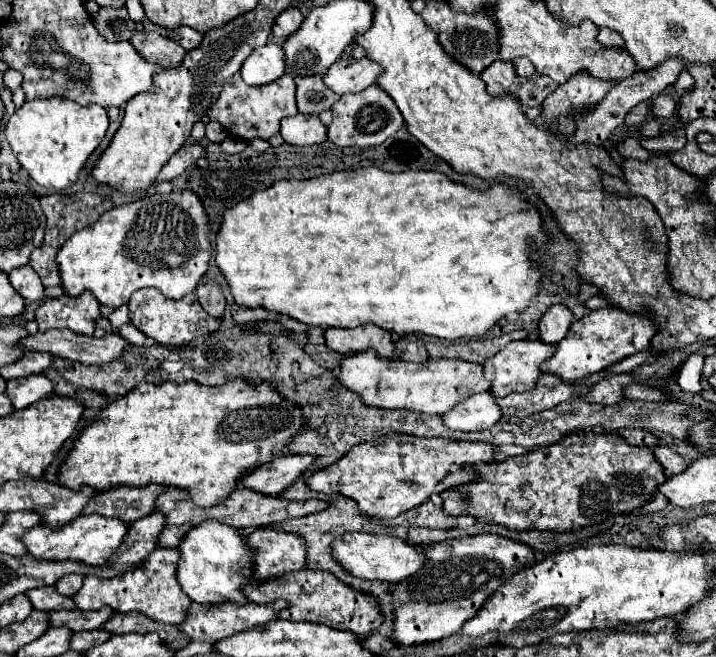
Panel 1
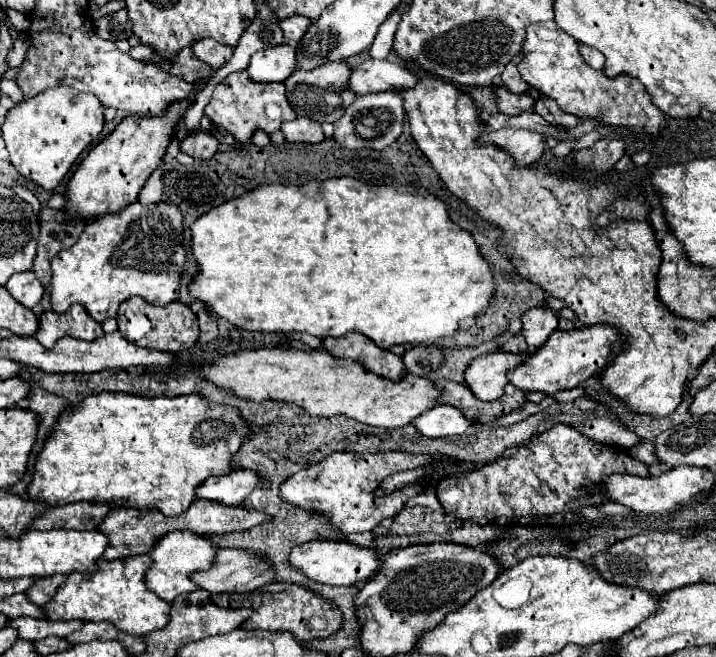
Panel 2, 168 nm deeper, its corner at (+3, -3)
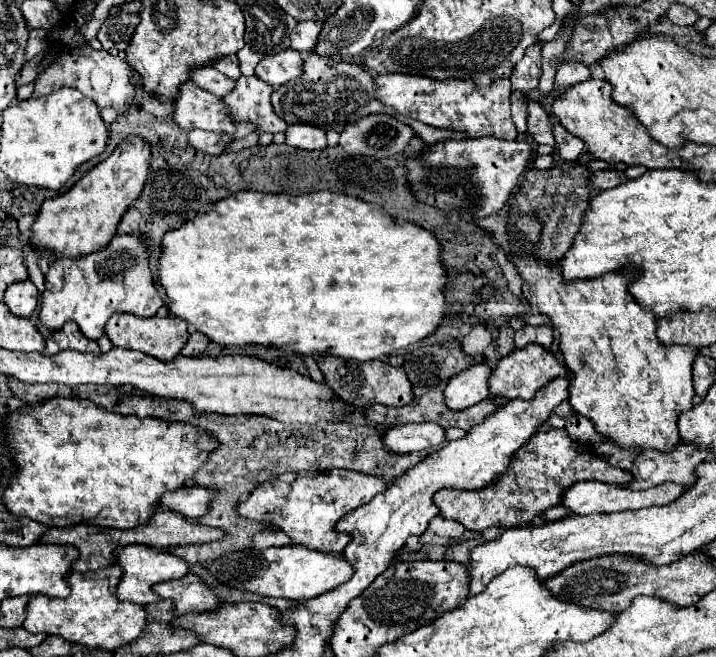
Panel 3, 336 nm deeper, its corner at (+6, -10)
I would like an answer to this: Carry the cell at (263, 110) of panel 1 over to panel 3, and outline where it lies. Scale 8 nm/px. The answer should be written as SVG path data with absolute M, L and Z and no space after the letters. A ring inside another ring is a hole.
M241 76L235 88L225 94L221 102L227 106L233 124L251 122L259 134L285 132L287 122L273 112L271 94L273 86L263 80L255 80L255 76Z

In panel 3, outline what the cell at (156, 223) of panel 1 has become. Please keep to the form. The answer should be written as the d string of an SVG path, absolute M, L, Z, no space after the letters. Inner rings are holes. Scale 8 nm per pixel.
M115 234L113 240L107 244L107 248L85 254L79 258L59 258L49 264L49 270L45 274L45 292L43 292L43 302L41 302L41 322L49 330L59 330L65 322L73 320L79 324L81 332L89 340L97 340L103 336L103 328L107 320L115 312L131 312L143 318L149 318L157 314L157 310L163 306L163 296L157 290L155 276L151 272L151 262L149 262L149 250L147 250L147 238L141 234Z

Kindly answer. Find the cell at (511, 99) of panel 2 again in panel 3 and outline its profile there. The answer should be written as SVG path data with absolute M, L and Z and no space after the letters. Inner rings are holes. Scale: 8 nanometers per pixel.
M529 100L527 102L527 134L537 142L537 144L549 144L555 146L553 140L553 130L551 130L551 120L549 114L539 106L539 102Z

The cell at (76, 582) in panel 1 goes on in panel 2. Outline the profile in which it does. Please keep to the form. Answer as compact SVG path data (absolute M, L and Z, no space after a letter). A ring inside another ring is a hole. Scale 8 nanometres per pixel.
M54 575L54 577L46 577L42 581L36 581L28 591L26 591L26 597L30 601L34 601L36 605L46 605L52 595L56 593L56 589L66 581L66 575Z

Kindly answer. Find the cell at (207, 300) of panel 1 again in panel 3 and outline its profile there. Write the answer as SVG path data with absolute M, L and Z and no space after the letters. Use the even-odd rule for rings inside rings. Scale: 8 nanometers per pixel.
M193 330L191 336L189 336L189 342L185 344L185 348L183 348L181 354L183 356L201 356L201 354L205 354L205 350L207 350L209 344L211 344L211 340L205 334Z

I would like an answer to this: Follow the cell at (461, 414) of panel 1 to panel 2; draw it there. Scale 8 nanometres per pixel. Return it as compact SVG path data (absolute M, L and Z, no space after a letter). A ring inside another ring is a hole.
M450 405L432 407L430 411L416 417L416 421L412 421L412 425L416 427L416 431L420 435L430 437L430 439L462 435L470 427L468 419L456 407L450 407Z

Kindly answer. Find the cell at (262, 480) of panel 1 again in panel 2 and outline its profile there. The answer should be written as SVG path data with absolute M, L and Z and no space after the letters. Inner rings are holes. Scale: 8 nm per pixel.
M234 469L228 475L208 477L204 485L198 485L196 497L220 501L222 505L240 505L242 499L246 499L254 491L254 487L258 487L258 483L260 479L254 471Z

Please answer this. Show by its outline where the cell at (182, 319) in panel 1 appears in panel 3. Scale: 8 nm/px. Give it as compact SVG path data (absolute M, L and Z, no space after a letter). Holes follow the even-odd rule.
M117 312L113 318L109 318L109 322L105 326L105 334L111 338L113 346L127 348L127 350L139 350L139 352L145 352L145 354L149 354L157 360L163 360L163 362L169 362L175 356L179 356L183 346L187 344L187 338L189 338L187 322L177 316L141 318L141 316L127 314L127 312Z

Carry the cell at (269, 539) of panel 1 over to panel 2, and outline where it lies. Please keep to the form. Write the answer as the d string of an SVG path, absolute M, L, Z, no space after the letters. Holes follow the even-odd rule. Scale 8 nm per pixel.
M218 549L216 557L212 561L212 567L208 571L192 573L192 581L200 587L206 589L210 595L216 593L250 593L256 591L258 587L270 583L274 579L274 569L254 553L242 551L242 549Z

